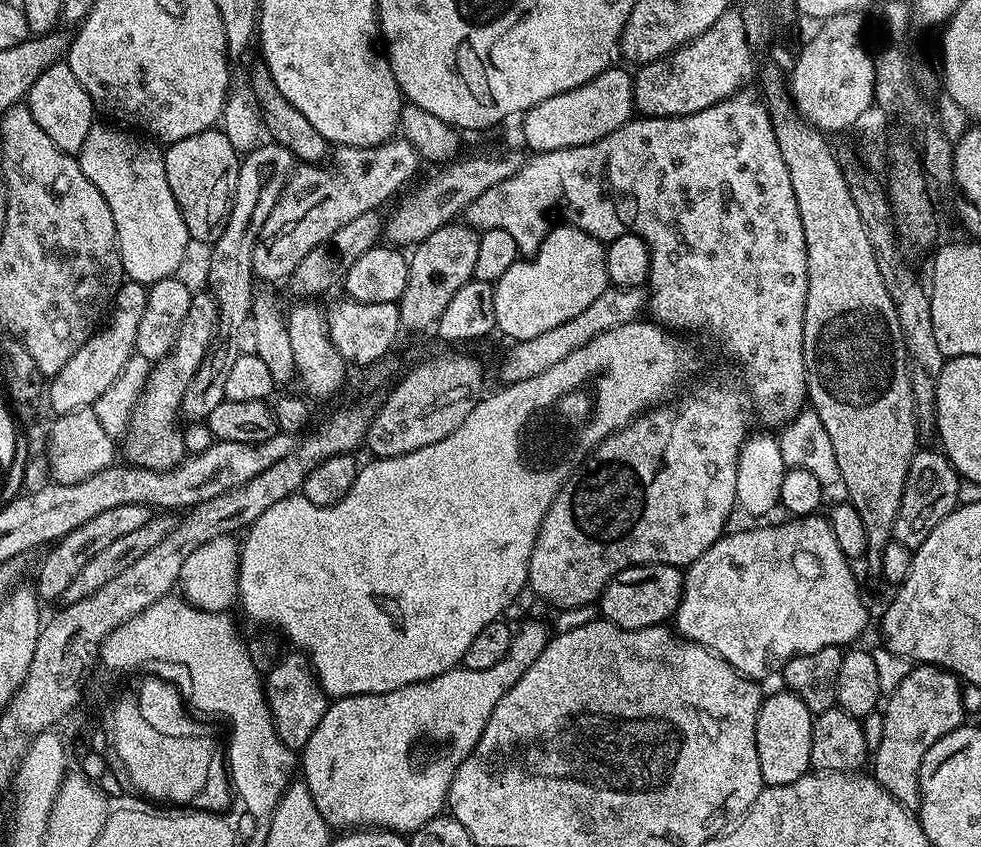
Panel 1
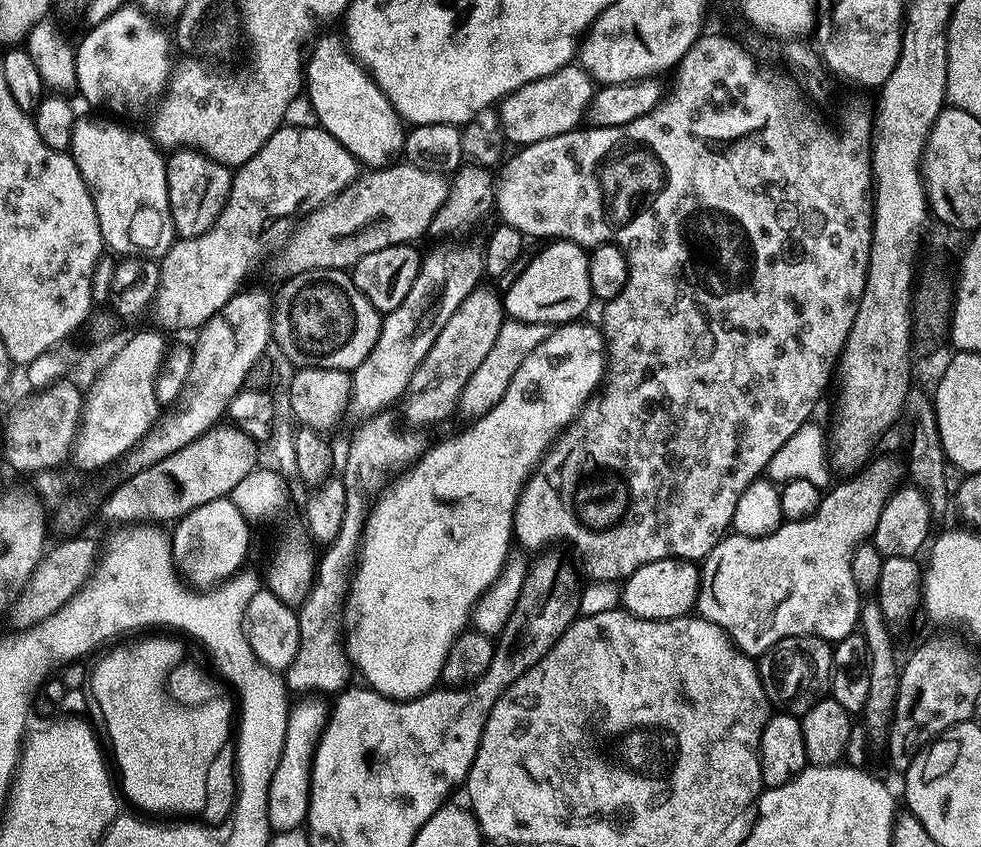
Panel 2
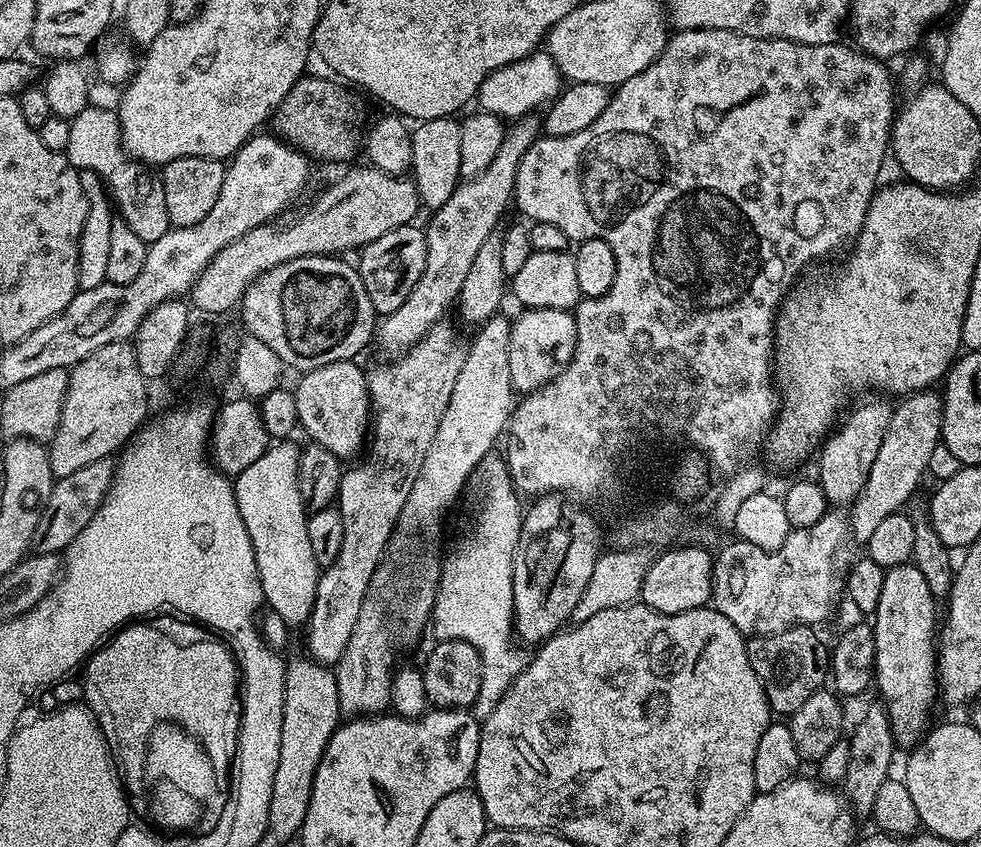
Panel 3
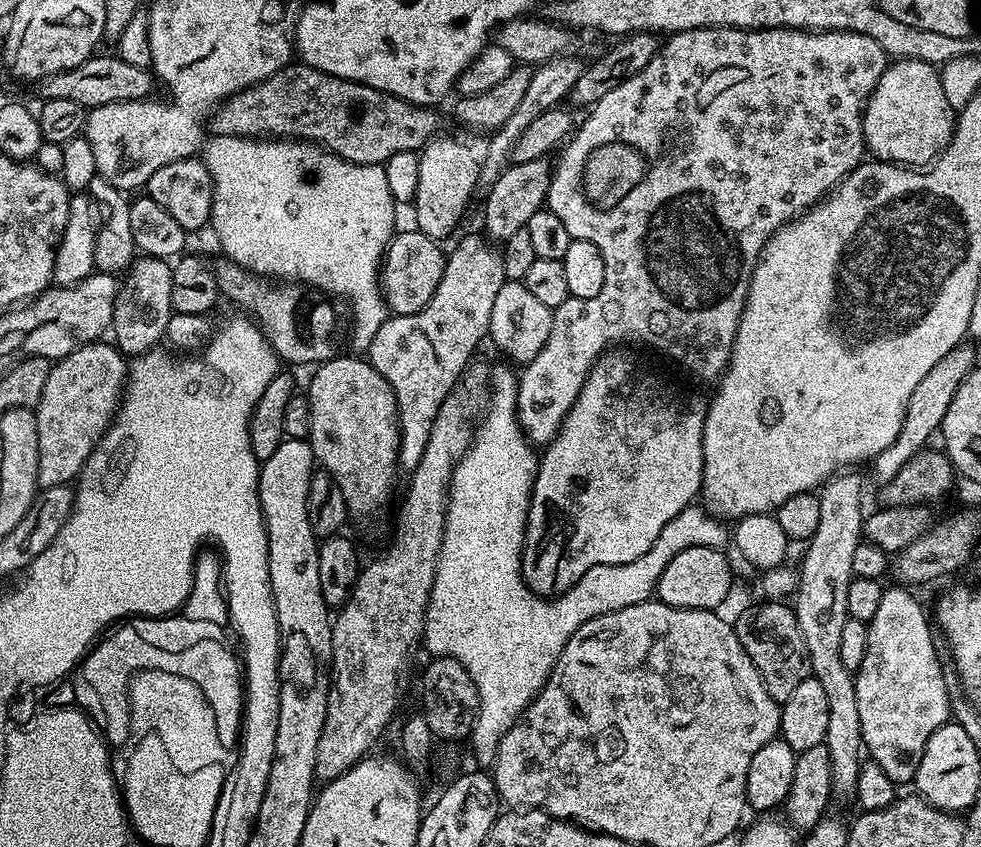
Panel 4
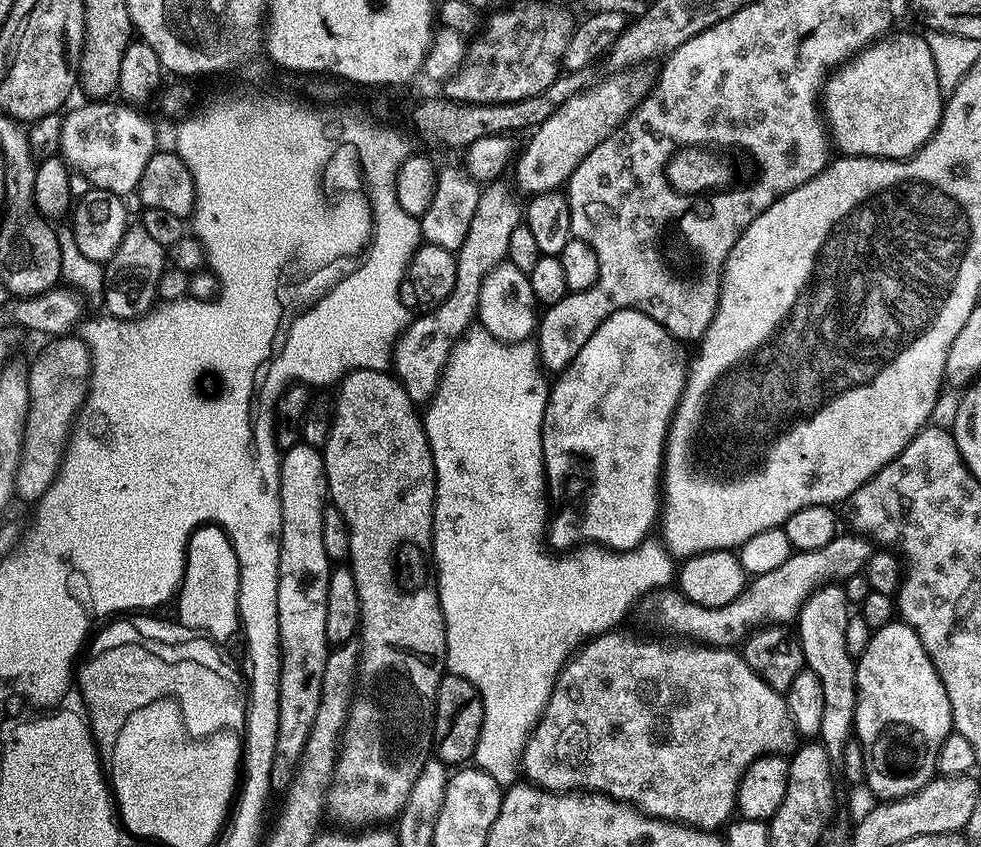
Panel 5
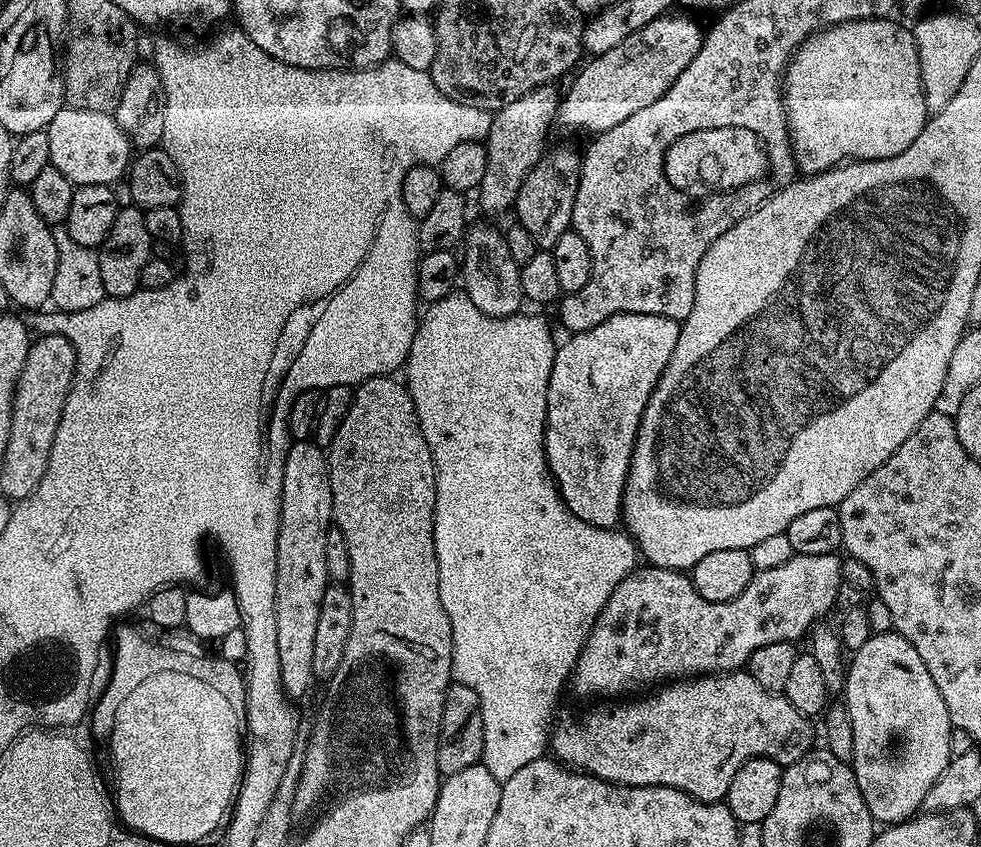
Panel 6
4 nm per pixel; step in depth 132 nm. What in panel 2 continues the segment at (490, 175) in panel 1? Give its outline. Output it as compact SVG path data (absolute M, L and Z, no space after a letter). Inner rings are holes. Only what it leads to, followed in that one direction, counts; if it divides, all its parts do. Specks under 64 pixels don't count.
M393 162L383 168L365 171L355 183L338 193L333 200L327 200L297 227L291 239L283 245L280 268L287 274L303 274L317 268L350 270L362 258L366 258L366 254L374 254L374 250L419 241L419 236L427 233L430 222L434 222L434 214L442 210L449 189L449 181L441 173L420 168L417 164Z

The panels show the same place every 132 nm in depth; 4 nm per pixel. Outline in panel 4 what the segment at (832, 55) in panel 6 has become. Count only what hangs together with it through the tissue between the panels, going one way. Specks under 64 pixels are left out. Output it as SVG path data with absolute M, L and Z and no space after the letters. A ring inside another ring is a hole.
M897 59L889 63L864 110L867 151L881 161L901 166L924 166L935 160L938 150L948 147L955 126L954 109L946 102L937 65L920 59Z

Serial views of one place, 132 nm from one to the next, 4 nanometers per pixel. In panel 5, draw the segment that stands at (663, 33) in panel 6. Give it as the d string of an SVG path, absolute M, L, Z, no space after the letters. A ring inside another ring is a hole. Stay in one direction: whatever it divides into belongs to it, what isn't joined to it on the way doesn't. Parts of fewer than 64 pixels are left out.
M632 70L607 77L600 82L602 84L596 86L594 84L583 89L574 98L570 98L570 101L564 102L546 122L540 124L540 127L531 133L530 142L525 150L523 147L513 165L512 175L514 174L514 182L517 188L526 194L525 196L533 196L544 192L557 191L560 187L563 187L574 170L581 164L582 158L590 150L594 150L594 146L598 146L598 142L602 142L615 128L619 128L623 124L625 117L632 112L638 99L645 93L646 84L644 88L644 80L639 76L640 74L639 71Z

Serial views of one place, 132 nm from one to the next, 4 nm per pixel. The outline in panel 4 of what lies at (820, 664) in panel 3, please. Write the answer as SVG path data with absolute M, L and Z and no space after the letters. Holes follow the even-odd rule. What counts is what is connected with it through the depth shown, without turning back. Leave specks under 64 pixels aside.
M759 602L744 608L740 617L734 620L738 634L738 642L742 642L742 650L754 662L770 698L783 702L794 694L794 689L812 675L810 654L806 650L806 638L802 638L802 630L798 626L798 618L791 607L784 602Z

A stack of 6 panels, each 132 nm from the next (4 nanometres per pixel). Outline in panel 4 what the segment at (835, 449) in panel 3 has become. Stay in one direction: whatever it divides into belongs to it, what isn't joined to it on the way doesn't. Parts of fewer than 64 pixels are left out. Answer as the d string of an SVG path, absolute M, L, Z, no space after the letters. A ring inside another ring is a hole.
M848 470L843 474L831 476L819 489L820 507L818 530L806 541L808 548L804 552L804 561L798 567L798 587L794 593L794 611L798 618L798 626L802 630L802 638L806 638L806 650L810 654L812 675L822 685L826 693L826 702L830 705L830 722L826 726L826 738L823 744L830 750L830 782L832 795L838 801L851 801L856 794L858 770L862 763L862 753L865 751L862 738L862 718L858 718L858 694L856 693L856 678L853 672L842 666L842 653L838 650L842 639L842 626L848 621L846 610L846 590L850 590L850 582L854 579L854 550L862 542L866 507L864 508L864 488L855 476L855 471Z

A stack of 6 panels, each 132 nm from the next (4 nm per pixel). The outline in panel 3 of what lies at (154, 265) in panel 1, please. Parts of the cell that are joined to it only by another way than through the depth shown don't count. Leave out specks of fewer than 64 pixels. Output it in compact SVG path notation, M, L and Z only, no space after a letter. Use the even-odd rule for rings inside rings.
M89 106L86 110L82 110L82 114L75 116L70 121L70 142L66 142L66 155L70 163L78 170L88 169L97 172L103 180L103 186L119 219L124 220L126 226L130 226L130 230L138 234L138 238L142 238L150 245L158 238L162 238L162 234L168 232L170 225L166 214L166 194L162 190L160 177L151 167L141 164L138 160L133 160L124 151L124 143L120 137L120 118L113 109L111 112L108 108Z

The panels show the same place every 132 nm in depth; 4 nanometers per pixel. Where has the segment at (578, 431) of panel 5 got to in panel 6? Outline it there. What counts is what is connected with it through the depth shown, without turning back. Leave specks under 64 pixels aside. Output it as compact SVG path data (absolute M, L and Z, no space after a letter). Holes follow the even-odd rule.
M620 312L617 316L611 316L606 322L594 326L585 332L577 332L567 337L568 341L561 343L556 350L554 366L548 379L548 417L544 419L544 453L548 459L548 470L552 473L552 479L556 481L556 487L560 490L560 497L564 505L573 512L582 522L593 524L599 528L615 529L622 520L624 507L624 487L628 481L628 471L632 461L634 442L638 434L638 426L644 411L646 402L650 402L650 394L656 388L664 367L670 362L670 354L674 354L674 346L678 346L678 334L681 321L662 318L658 314L634 314L633 312Z

